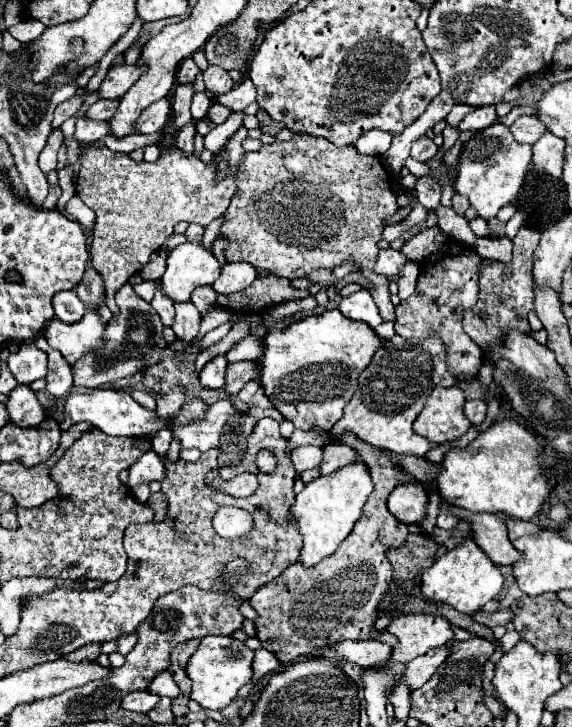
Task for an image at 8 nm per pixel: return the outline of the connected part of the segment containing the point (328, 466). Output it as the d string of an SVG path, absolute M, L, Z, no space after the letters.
M330 443L324 447L324 457L320 463L320 475L328 475L334 473L336 469L352 463L352 459L356 457L356 451L352 447L340 445L340 443Z

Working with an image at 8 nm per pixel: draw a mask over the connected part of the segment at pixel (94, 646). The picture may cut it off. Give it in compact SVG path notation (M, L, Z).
M90 643L70 653L70 661L96 661L100 655L102 643Z

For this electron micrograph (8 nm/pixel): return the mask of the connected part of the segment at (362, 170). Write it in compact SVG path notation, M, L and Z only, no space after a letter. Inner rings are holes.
M294 135L286 143L262 145L256 153L246 153L236 171L236 193L230 201L230 207L224 213L224 223L220 227L220 237L228 241L224 249L224 257L228 263L246 261L256 271L268 271L276 277L306 277L316 269L334 269L344 261L358 263L364 273L372 281L370 293L374 295L374 303L384 321L394 321L394 305L388 293L388 279L384 275L374 275L374 257L378 255L376 243L382 239L384 217L394 215L398 211L396 195L392 191L390 173L382 167L378 157L366 157L358 153L354 147L334 147L330 141L322 137L310 135ZM294 149L306 151L312 159L316 159L316 173L312 175L292 175L282 165L282 157Z

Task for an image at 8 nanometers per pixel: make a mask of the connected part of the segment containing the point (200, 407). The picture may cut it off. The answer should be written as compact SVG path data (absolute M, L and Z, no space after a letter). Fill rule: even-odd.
M94 389L90 393L72 393L72 395L66 397L66 403L64 403L64 423L60 423L60 427L68 429L74 423L88 421L96 429L100 429L102 433L112 435L112 437L138 437L138 435L144 435L144 433L154 433L154 431L160 431L164 427L170 427L170 423L190 423L190 417L202 417L202 415L206 415L206 407L208 405L202 403L200 399L192 399L176 415L172 415L166 421L160 421L156 417L156 411L144 409L126 391Z

